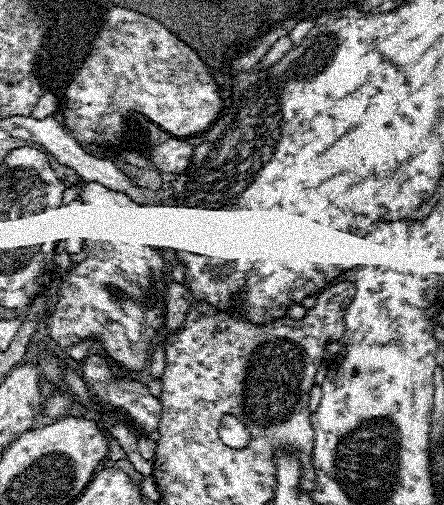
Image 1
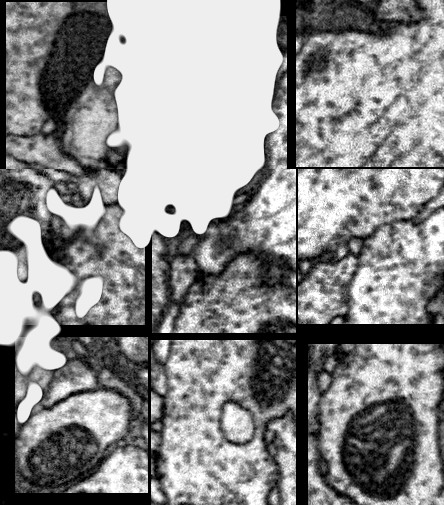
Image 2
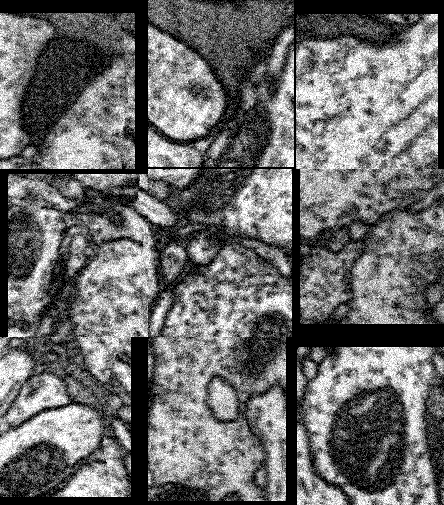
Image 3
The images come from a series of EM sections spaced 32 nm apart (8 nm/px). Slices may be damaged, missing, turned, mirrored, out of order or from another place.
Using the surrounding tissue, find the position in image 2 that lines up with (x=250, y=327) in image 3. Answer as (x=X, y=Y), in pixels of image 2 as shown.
(x=258, y=344)

